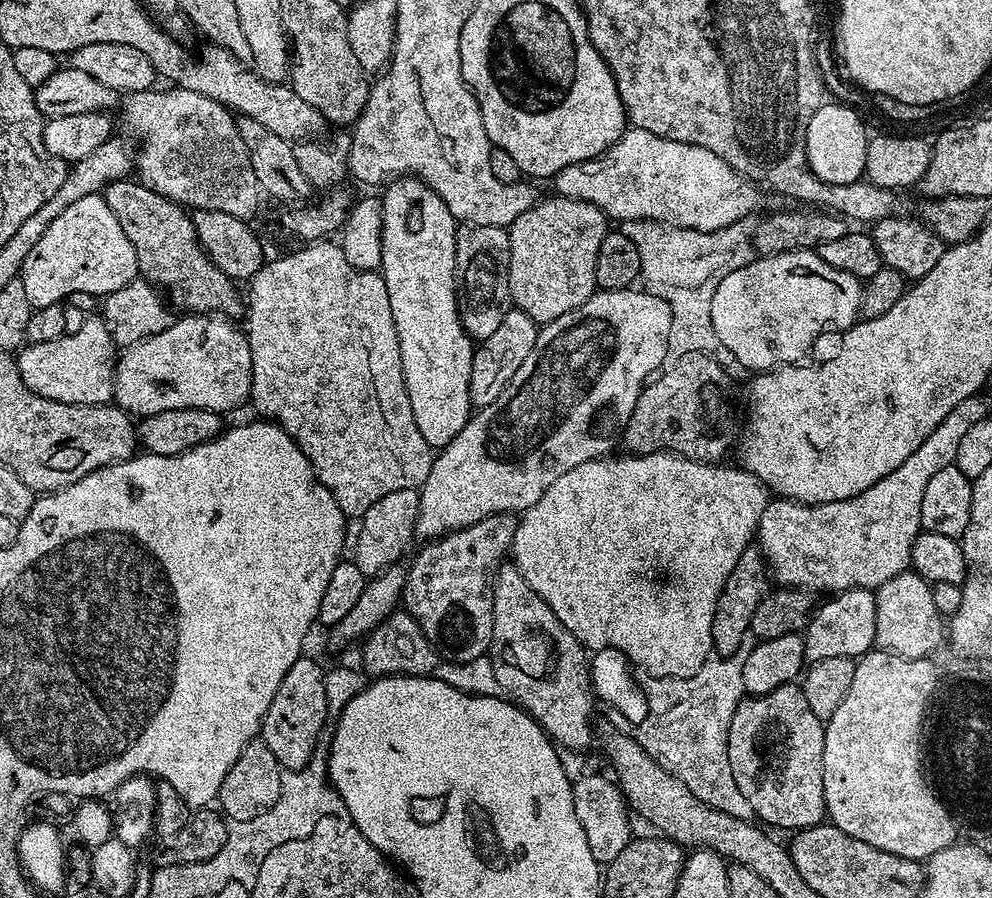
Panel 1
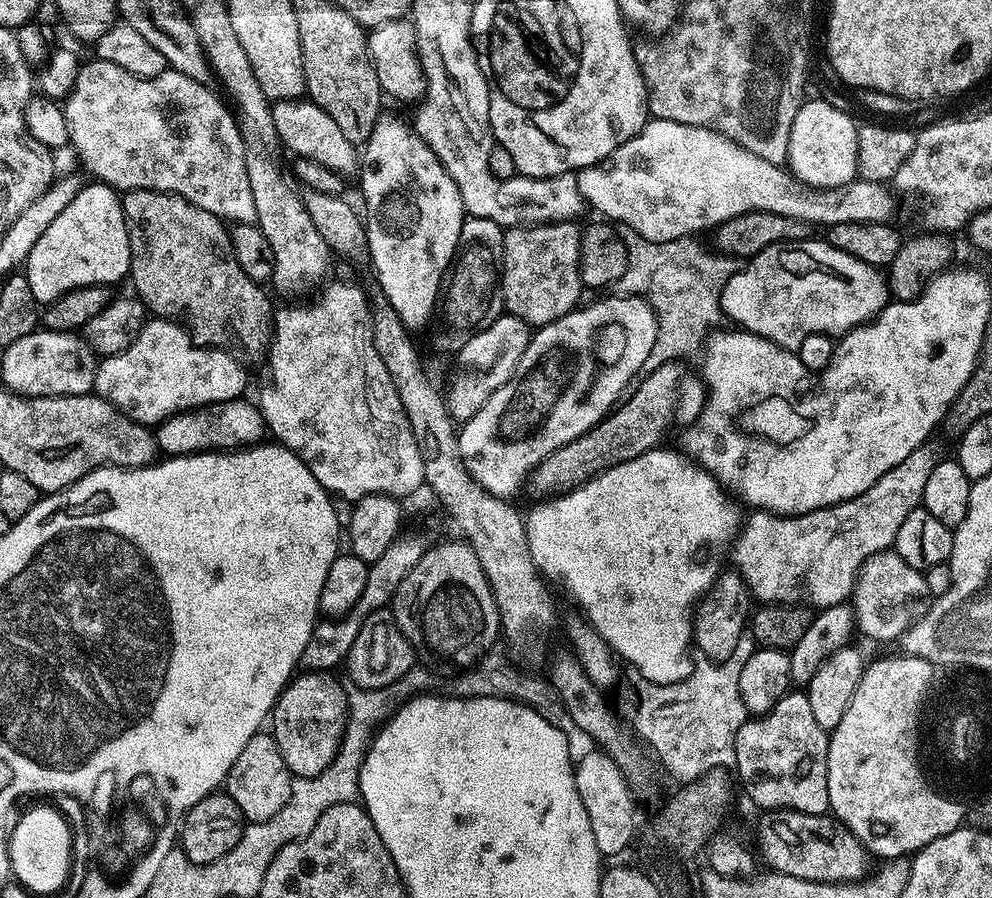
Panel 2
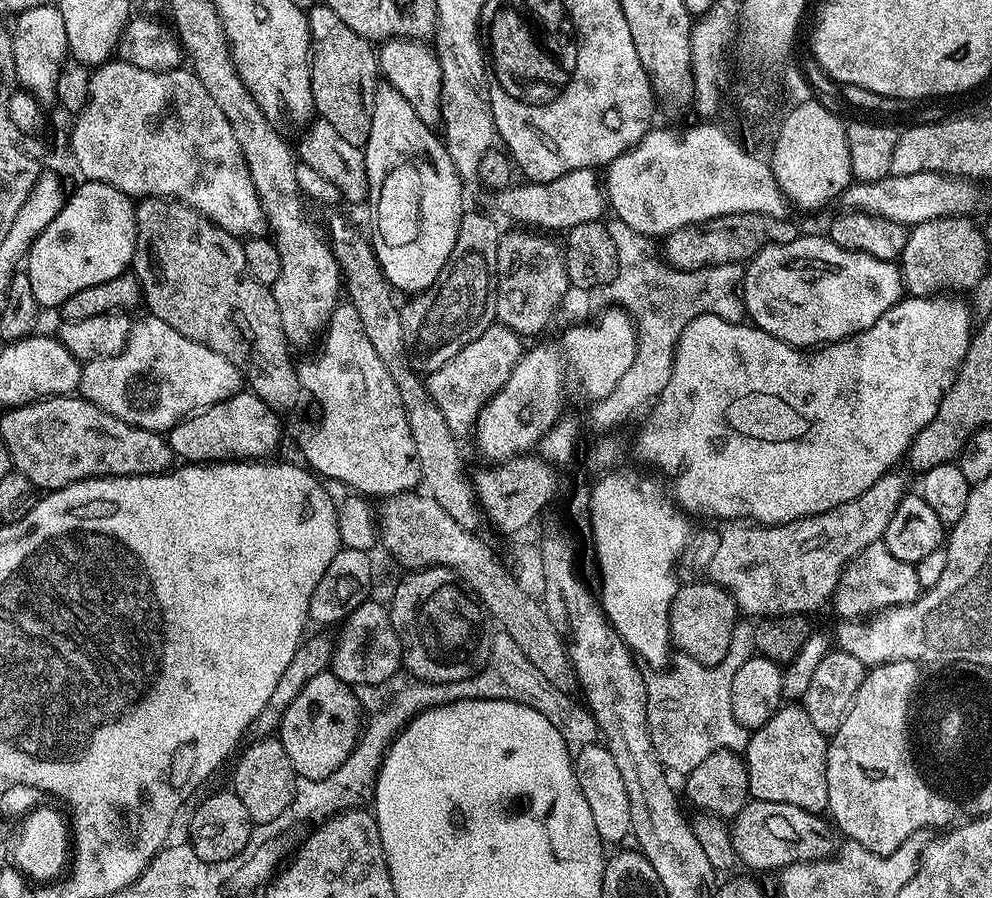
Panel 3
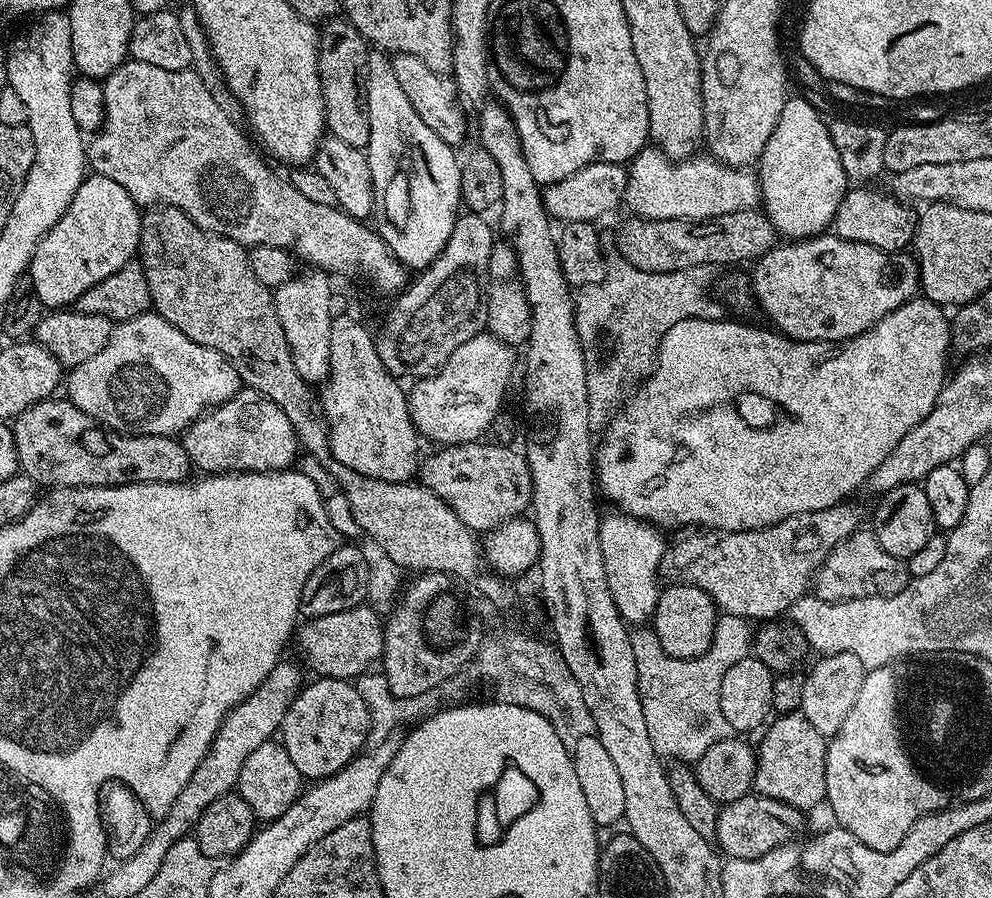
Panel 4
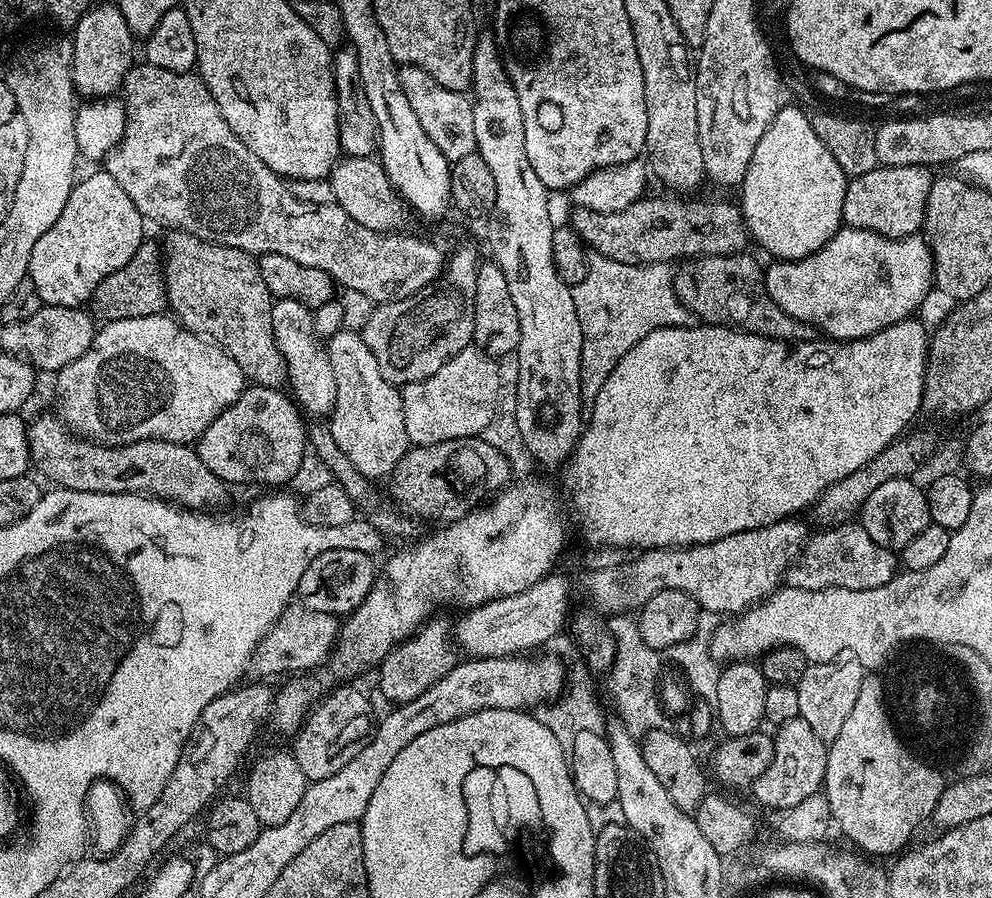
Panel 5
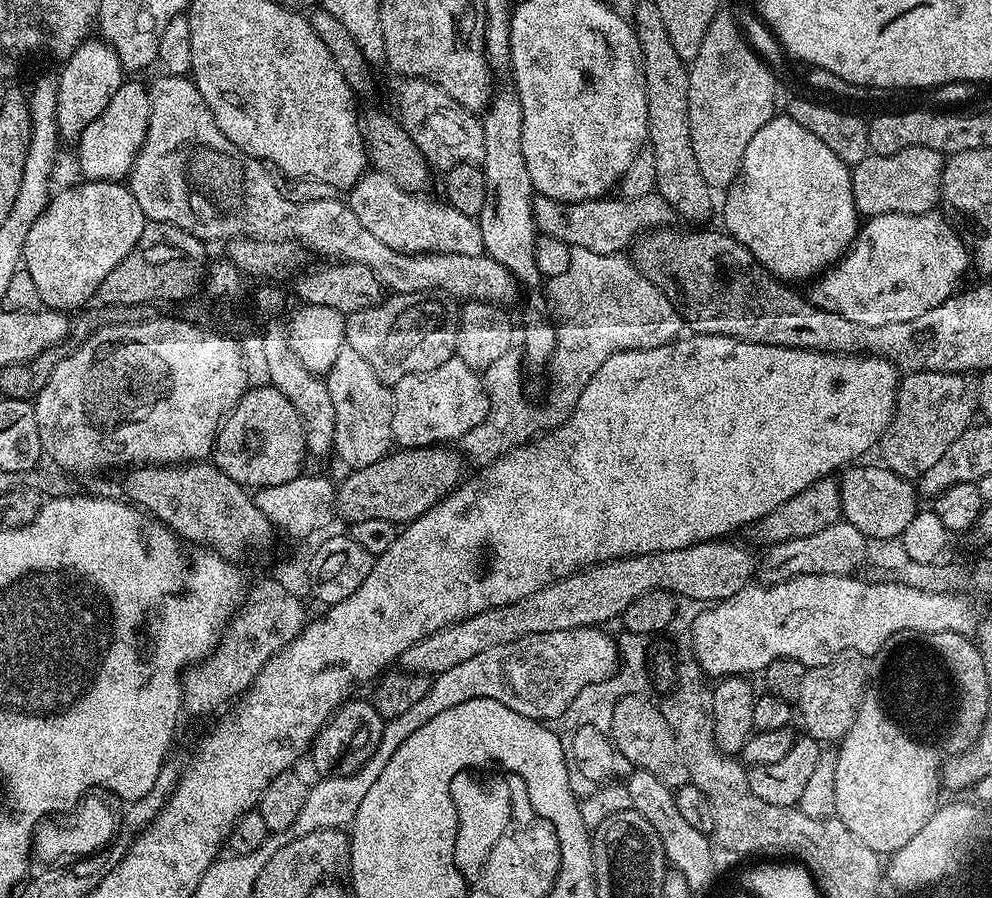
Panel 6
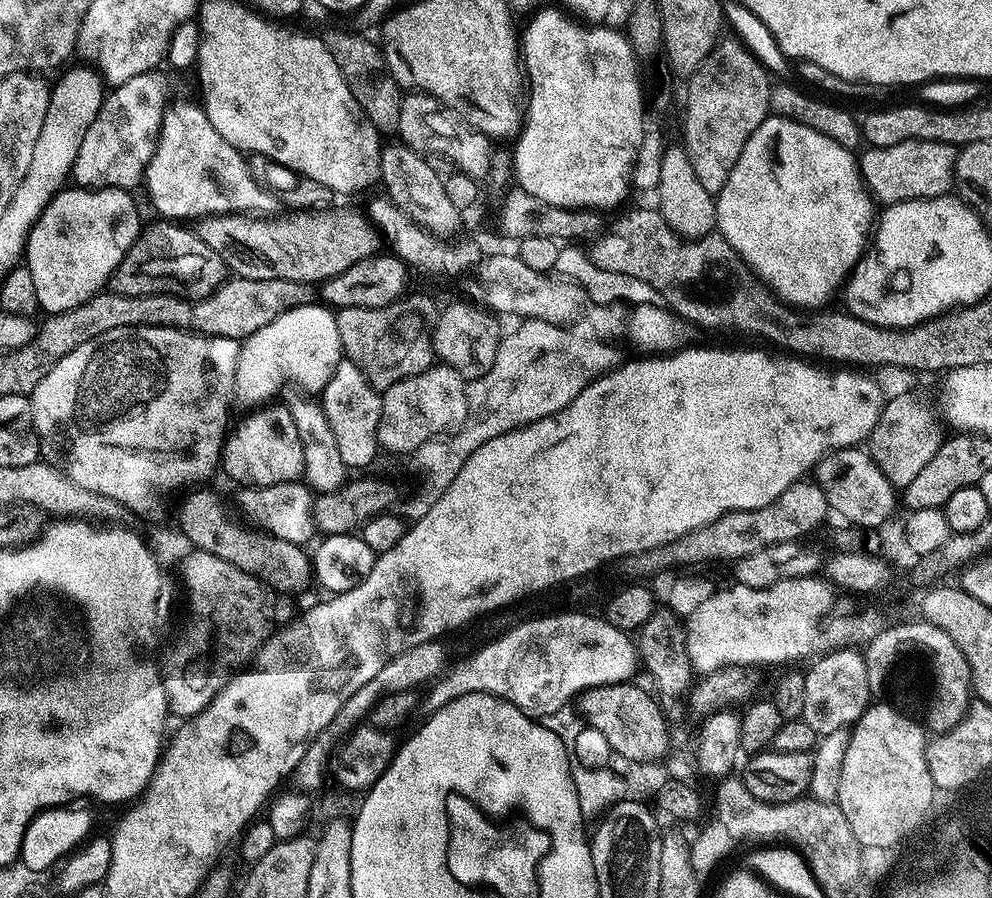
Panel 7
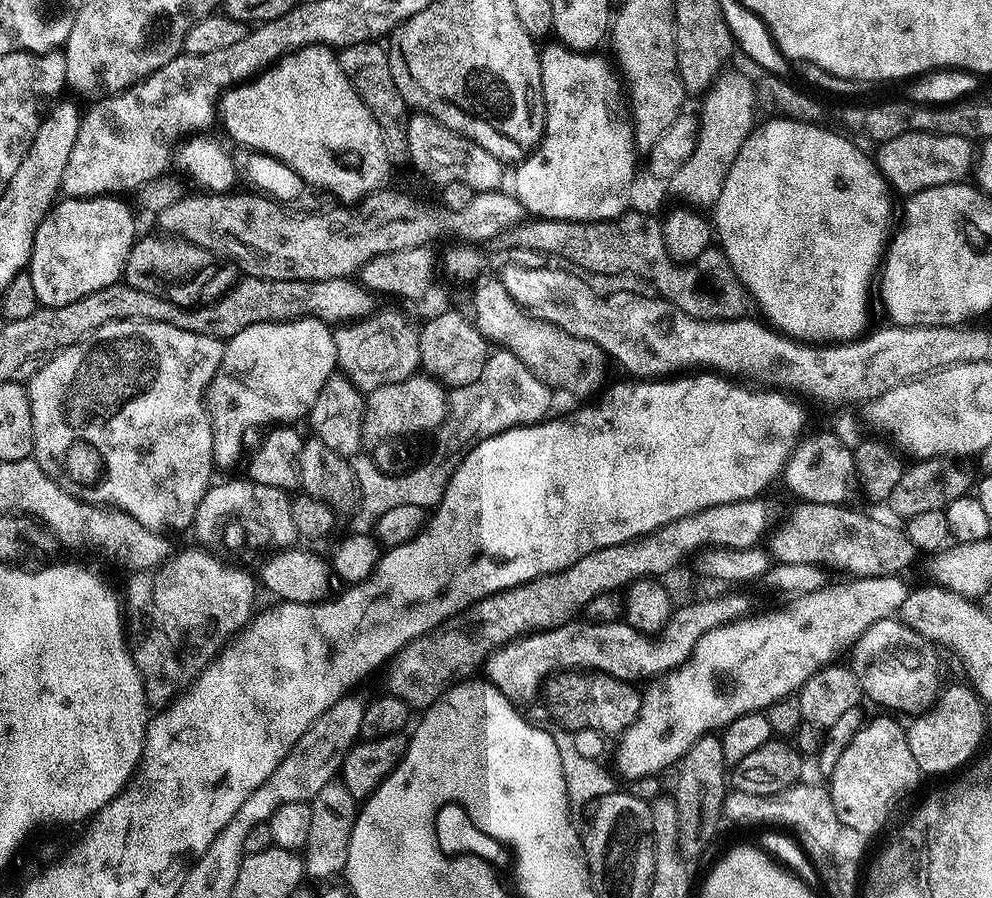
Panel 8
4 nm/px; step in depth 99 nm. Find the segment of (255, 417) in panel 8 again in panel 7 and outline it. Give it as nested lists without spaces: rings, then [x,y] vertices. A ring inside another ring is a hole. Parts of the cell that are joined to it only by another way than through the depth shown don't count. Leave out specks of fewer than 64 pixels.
[[[320,302],[298,306],[278,318],[274,318],[274,322],[270,322],[270,326],[262,326],[262,330],[258,330],[240,344],[238,366],[232,383],[234,400],[236,396],[236,400],[240,404],[252,404],[248,406],[267,405],[279,397],[276,395],[283,390],[284,384],[290,383],[291,380],[304,391],[301,393],[323,393],[326,382],[330,382],[330,378],[334,374],[334,370],[339,366],[341,359],[342,349],[338,338],[336,312],[331,307]]]

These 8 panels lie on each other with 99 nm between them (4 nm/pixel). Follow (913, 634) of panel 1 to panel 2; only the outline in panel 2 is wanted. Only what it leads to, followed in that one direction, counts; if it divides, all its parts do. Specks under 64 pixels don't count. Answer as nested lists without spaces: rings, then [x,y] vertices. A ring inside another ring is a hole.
[[[889,550],[872,556],[860,568],[850,604],[856,614],[856,627],[861,633],[865,632],[872,640],[899,641],[924,615],[928,599],[924,572],[902,562],[895,550]]]

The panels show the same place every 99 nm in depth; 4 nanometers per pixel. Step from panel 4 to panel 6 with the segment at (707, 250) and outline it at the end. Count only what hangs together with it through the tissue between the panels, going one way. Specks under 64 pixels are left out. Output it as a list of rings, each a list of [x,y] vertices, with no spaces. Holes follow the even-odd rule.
[[[655,190],[642,198],[612,199],[579,200],[567,204],[539,194],[533,195],[532,217],[536,219],[537,233],[558,238],[558,242],[566,242],[571,249],[585,248],[594,250],[594,254],[615,256],[631,249],[651,228],[667,229],[671,225],[668,223],[674,220],[671,206]]]

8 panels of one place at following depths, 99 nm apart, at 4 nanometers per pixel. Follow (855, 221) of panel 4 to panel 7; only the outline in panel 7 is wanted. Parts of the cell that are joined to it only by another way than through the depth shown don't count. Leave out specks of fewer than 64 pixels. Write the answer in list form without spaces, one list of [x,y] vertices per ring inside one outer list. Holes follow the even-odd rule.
[[[907,140],[898,142],[898,146],[865,147],[859,153],[858,163],[868,191],[879,203],[881,200],[881,205],[887,206],[907,200],[929,200],[935,196],[949,195],[956,180],[956,154],[957,149],[946,142]]]

